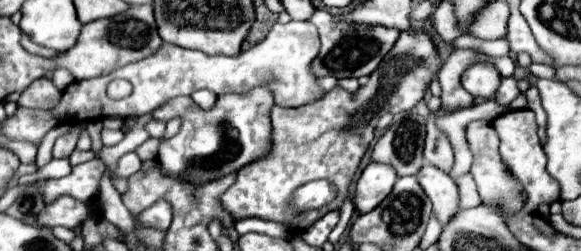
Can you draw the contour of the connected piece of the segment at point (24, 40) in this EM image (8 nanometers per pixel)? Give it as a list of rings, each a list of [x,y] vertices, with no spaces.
[[[22,32],[22,38],[20,38],[20,44],[30,52],[30,54],[42,54],[42,56],[56,56],[54,50],[48,50],[48,48],[42,48],[38,44],[34,44],[24,32]]]

